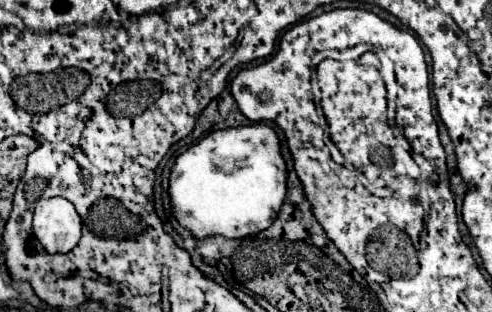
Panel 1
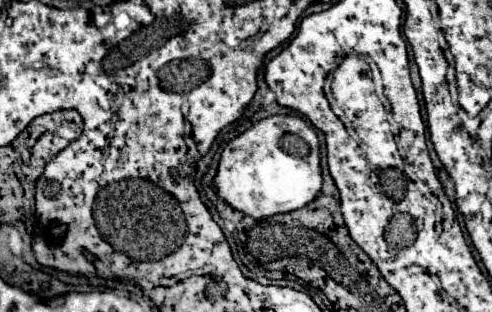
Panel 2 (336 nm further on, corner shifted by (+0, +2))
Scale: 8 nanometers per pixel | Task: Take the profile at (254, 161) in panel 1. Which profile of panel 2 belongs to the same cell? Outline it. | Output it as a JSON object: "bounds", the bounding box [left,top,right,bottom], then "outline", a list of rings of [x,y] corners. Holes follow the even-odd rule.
{"bounds":[214,116,322,220],"outline":[[[268,116],[228,142],[214,184],[222,200],[256,220],[304,208],[322,188],[318,134],[300,116]]]}

